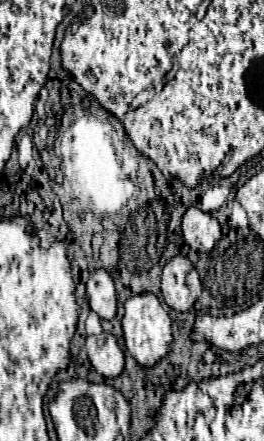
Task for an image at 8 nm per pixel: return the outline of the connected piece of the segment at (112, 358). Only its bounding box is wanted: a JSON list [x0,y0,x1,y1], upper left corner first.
[85,331,123,377]

